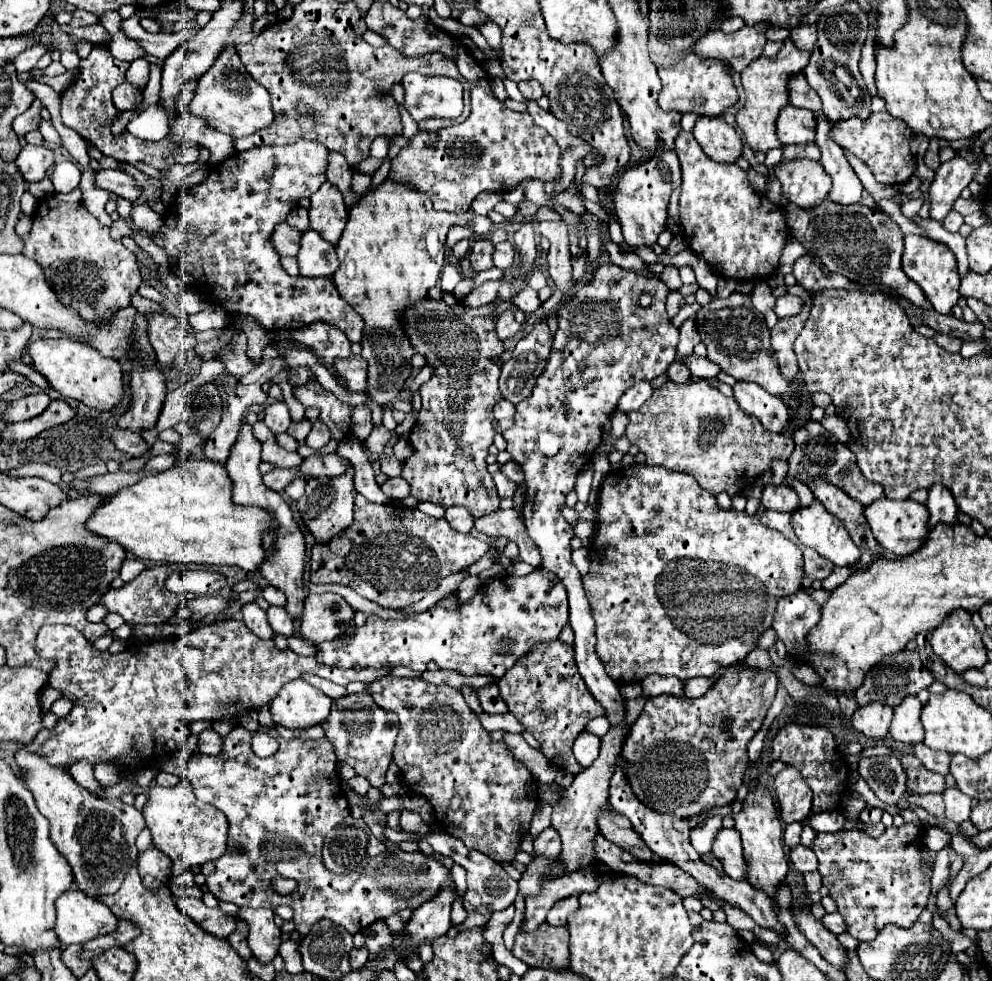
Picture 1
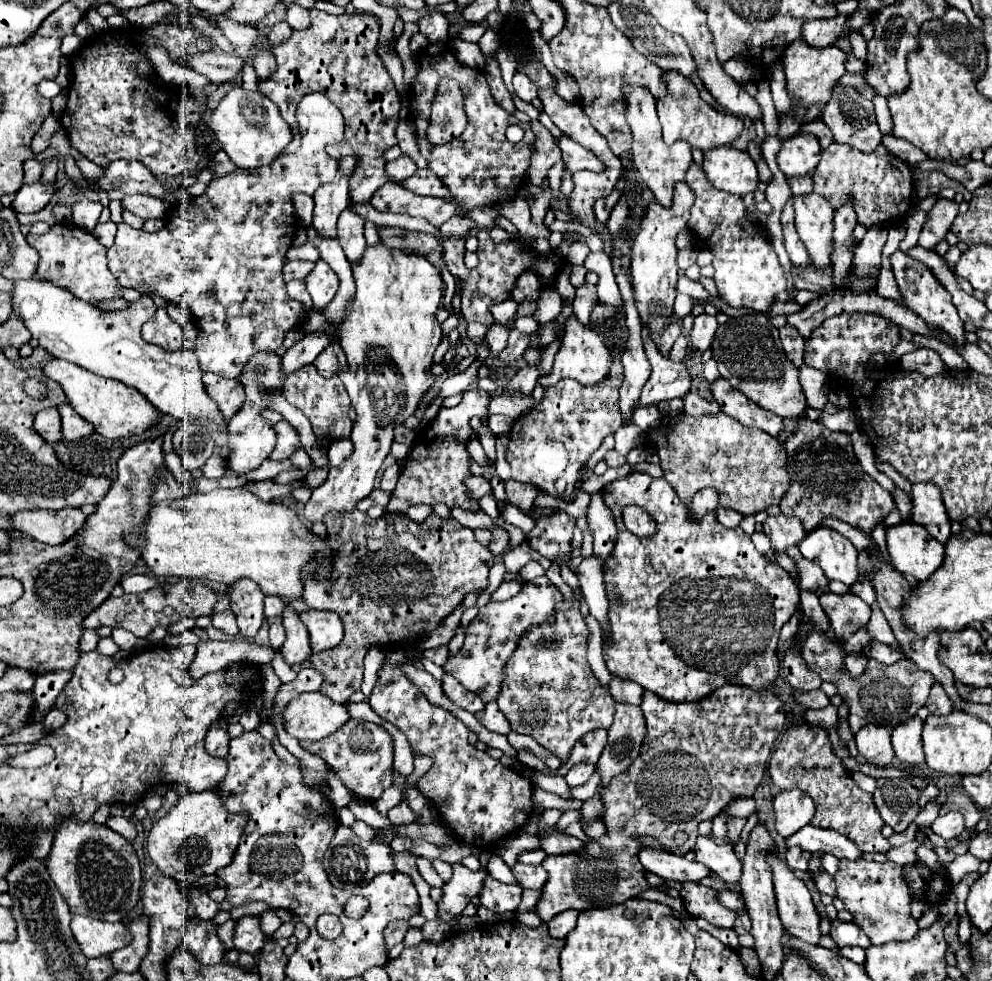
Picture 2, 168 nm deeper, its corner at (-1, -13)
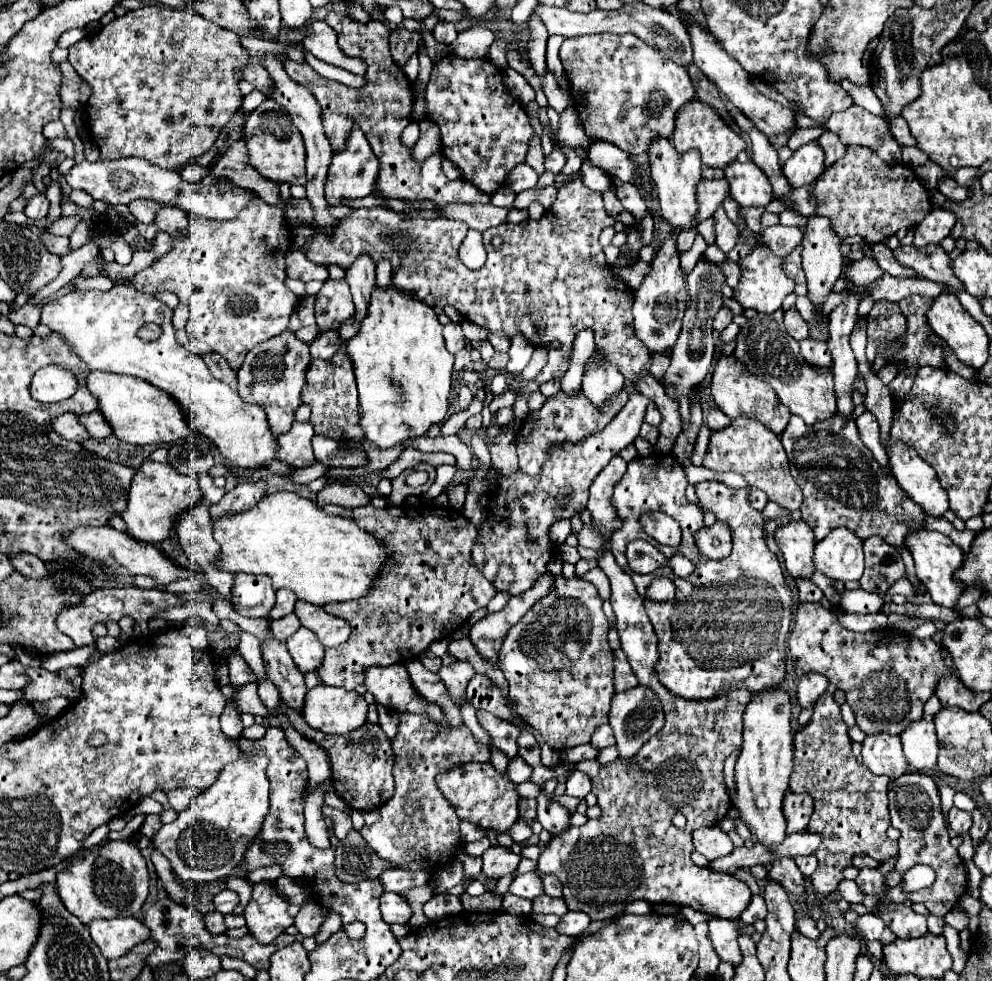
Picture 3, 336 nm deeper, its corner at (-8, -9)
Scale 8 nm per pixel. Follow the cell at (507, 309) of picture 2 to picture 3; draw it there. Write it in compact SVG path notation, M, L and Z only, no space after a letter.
M516 331L512 335L512 345L508 351L510 361L506 365L506 371L508 373L522 373L522 369L528 365L530 357L532 357L532 351L534 351L534 347L526 341L526 337L520 331Z

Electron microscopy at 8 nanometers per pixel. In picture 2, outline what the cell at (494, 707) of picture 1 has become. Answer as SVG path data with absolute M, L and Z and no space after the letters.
M495 701L487 703L485 711L477 713L475 717L477 717L477 719L479 719L479 723L481 723L483 727L487 727L489 731L495 731L495 733L501 733L501 735L507 735L507 733L511 731L509 721L507 721L507 719L505 719L505 715L499 711L499 707L497 707L497 703L495 703Z

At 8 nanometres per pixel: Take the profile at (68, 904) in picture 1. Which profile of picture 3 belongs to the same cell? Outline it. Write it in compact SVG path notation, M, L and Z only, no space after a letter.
M116 917L108 921L96 919L88 923L88 931L106 959L122 957L134 945L150 937L148 927L134 917Z

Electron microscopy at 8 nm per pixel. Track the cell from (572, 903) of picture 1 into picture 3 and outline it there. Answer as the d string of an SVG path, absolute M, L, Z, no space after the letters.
M568 911L566 915L560 917L560 923L556 925L556 931L560 931L562 935L570 935L570 937L580 937L584 933L584 929L590 925L590 917L584 913L576 913L576 911Z

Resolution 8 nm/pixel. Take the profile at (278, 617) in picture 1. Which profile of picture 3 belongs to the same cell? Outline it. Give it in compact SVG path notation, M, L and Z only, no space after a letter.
M296 613L292 615L286 615L282 619L276 619L272 621L272 633L278 641L286 641L290 635L294 635L294 631L300 627L300 619L296 619Z

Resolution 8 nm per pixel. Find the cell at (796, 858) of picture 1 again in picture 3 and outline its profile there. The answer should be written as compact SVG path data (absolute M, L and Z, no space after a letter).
M840 881L838 893L848 901L848 903L860 903L864 899L864 893L858 889L858 885L854 881Z

